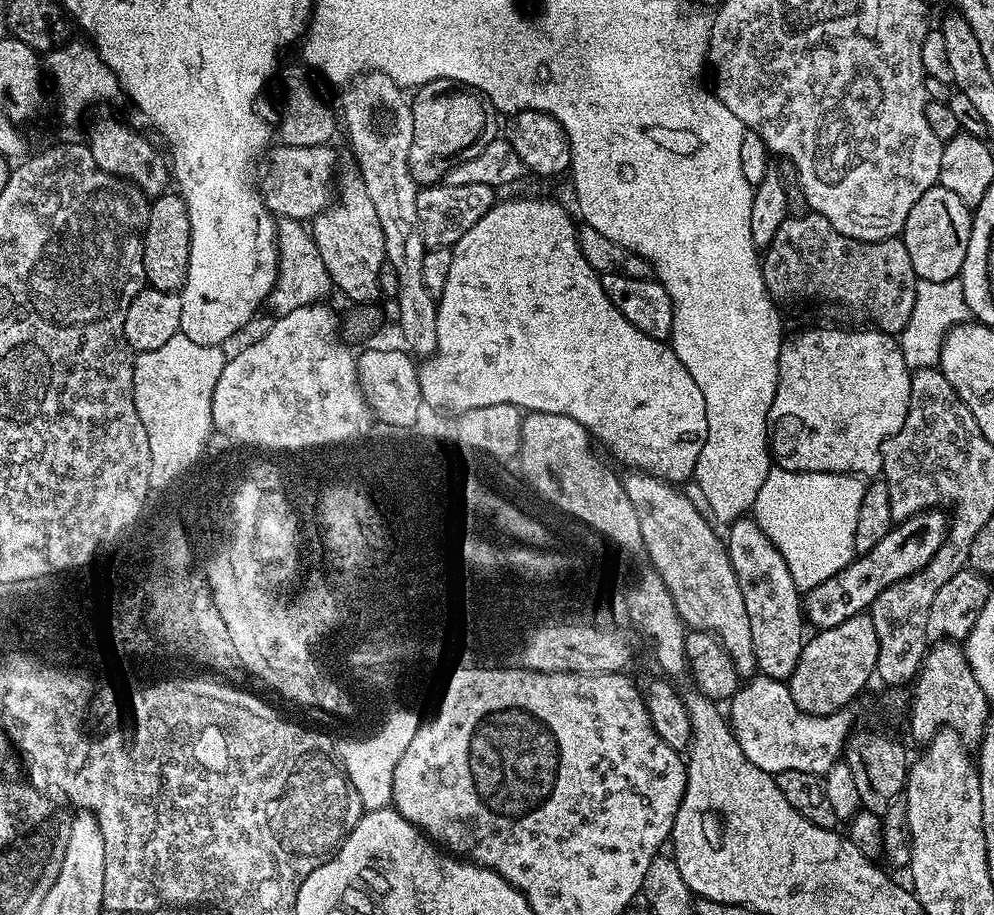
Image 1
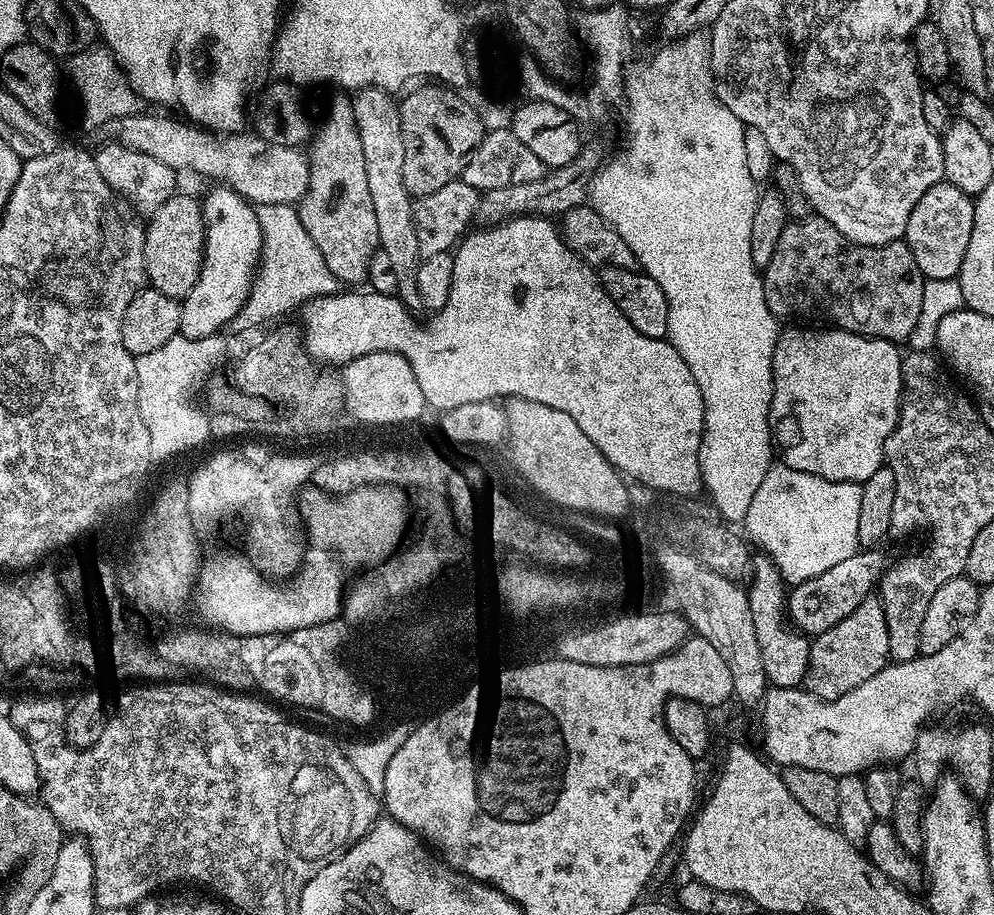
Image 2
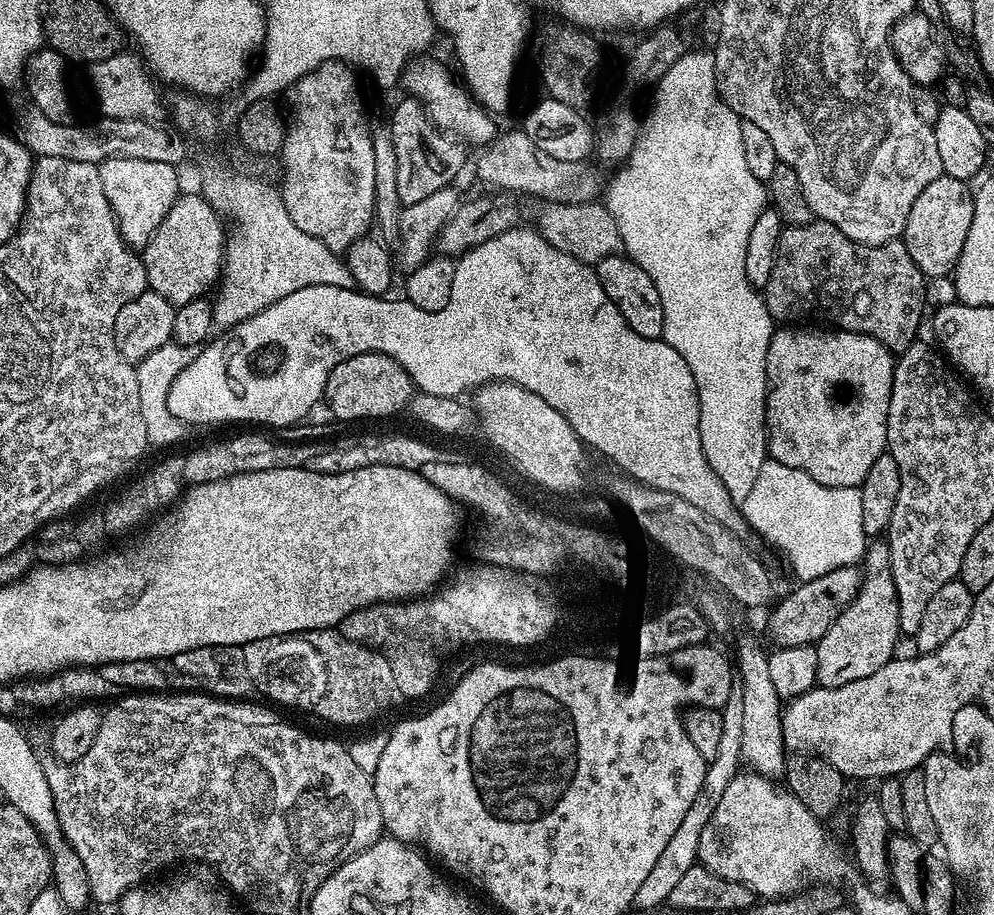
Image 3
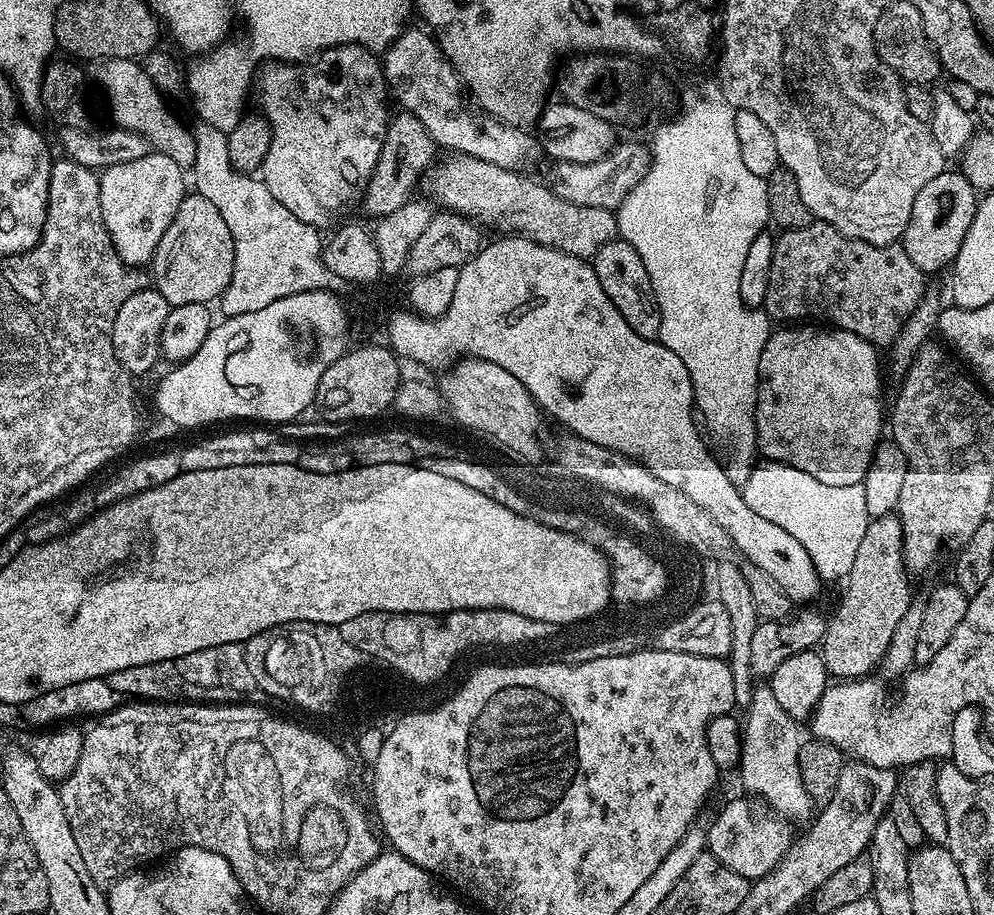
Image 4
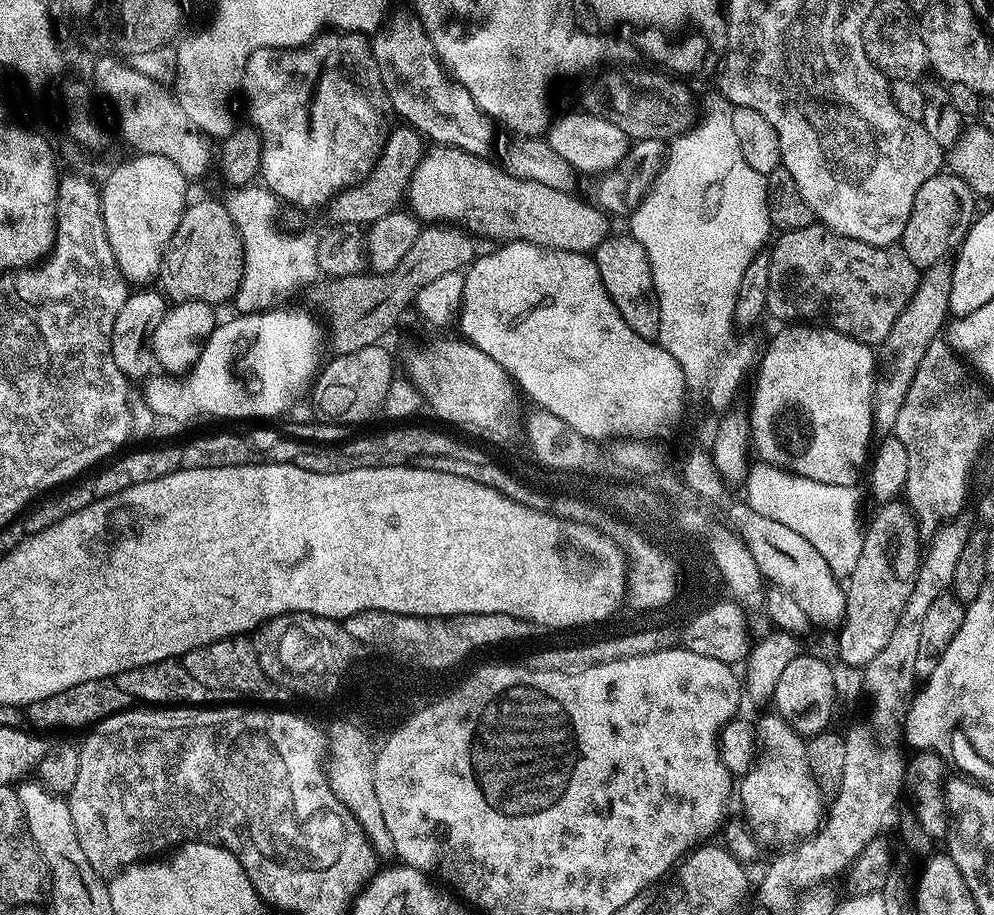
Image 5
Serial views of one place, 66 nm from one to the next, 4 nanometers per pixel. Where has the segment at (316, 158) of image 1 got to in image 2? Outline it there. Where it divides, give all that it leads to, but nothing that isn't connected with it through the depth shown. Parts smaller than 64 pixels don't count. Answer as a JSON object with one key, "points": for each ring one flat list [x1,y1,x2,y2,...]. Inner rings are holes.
{"points":[[147,114,127,116,104,121,98,132,104,135,105,141,150,154,150,158,176,169,177,173,197,172,200,176,210,176,216,180,214,182,232,188,256,206,268,203,295,205,306,194,312,170,307,155,300,148,271,144,244,130,221,134,180,120]]}

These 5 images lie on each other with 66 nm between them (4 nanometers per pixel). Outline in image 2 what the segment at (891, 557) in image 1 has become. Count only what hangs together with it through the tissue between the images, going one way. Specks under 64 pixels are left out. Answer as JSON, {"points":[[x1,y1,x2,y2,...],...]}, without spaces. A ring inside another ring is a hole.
{"points":[[879,547,857,550,850,558,838,562,830,570,795,585,786,596,786,616,791,627,801,631,809,638,822,635,830,626,838,626,842,618,854,614,864,600,877,591,879,582,886,571,884,556]]}

